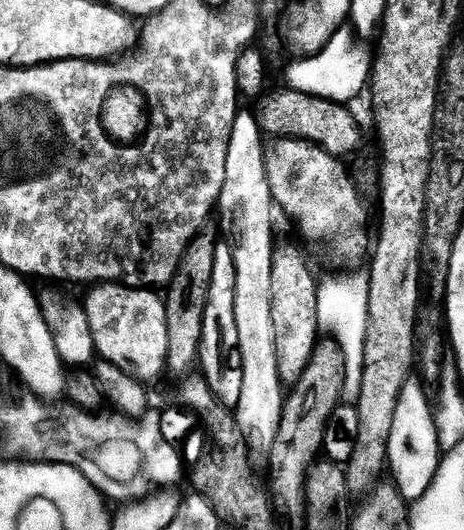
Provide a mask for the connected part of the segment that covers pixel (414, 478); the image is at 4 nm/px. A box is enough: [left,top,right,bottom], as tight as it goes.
[387,402,440,504]

